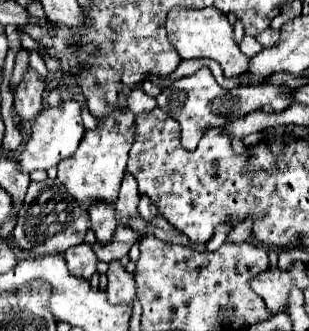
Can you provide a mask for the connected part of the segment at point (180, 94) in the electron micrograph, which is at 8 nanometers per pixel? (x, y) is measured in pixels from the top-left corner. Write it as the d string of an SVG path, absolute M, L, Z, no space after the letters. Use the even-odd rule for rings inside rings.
M204 67L198 73L190 75L190 77L182 77L178 81L174 81L172 85L168 85L160 95L158 95L158 107L162 111L166 111L168 115L172 115L180 127L182 127L182 147L188 151L194 151L198 141L202 139L202 135L208 129L214 127L222 127L228 119L228 115L240 117L246 115L250 111L260 109L262 105L270 103L274 109L286 109L288 105L292 105L292 97L284 87L278 85L258 85L258 87L236 87L230 89L228 93L216 83L216 79L212 77L210 69Z

